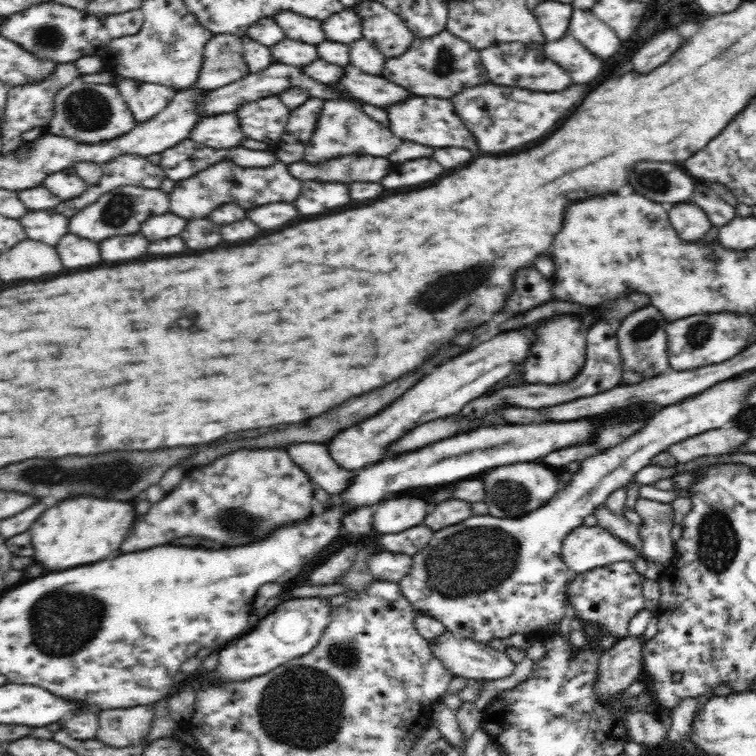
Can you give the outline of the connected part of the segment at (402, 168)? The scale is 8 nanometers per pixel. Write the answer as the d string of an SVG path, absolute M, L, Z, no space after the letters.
M416 158L412 162L396 164L396 168L382 180L384 188L396 190L404 186L420 186L426 182L434 182L444 174L444 168L430 158Z

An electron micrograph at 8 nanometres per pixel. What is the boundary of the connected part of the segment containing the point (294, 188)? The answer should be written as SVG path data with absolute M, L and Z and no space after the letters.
M222 160L208 170L198 172L196 176L178 182L176 188L170 194L170 212L192 220L192 218L206 218L216 206L226 204L226 202L238 202L242 208L252 210L262 204L272 204L272 202L292 202L300 194L302 182L292 178L288 174L288 166L282 162L276 162L274 166L268 168L242 168L229 160Z

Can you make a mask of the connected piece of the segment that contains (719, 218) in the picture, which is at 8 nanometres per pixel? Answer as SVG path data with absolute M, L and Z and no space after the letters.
M696 179L694 181L696 181L696 190L692 194L691 202L696 203L706 211L712 224L721 227L736 216L735 207L716 196L707 184Z

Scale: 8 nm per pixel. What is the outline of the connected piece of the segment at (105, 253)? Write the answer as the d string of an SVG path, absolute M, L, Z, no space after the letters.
M140 234L132 236L118 236L100 242L100 254L104 262L126 262L140 258L148 252L148 240Z

